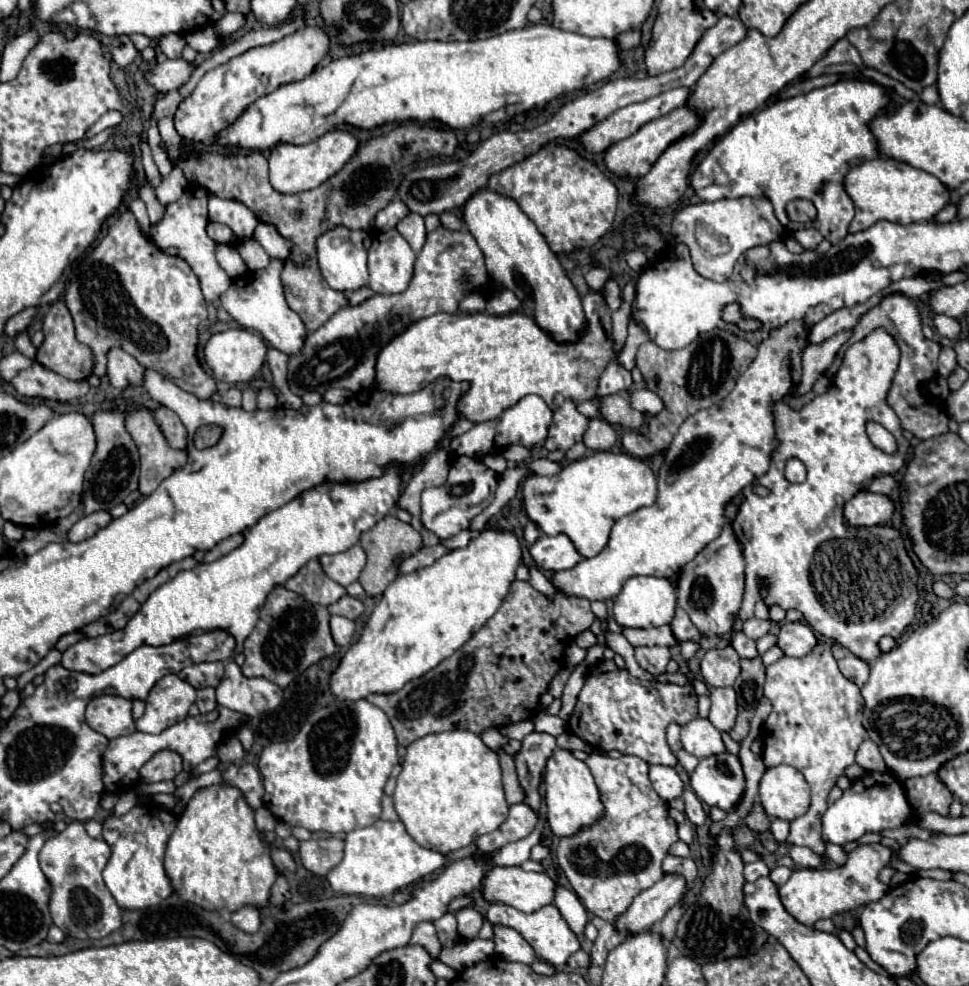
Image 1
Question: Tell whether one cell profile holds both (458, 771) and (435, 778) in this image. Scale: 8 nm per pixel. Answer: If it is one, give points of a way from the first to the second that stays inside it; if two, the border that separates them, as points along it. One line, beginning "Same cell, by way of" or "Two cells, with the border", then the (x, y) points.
Same cell, by way of (446, 773)

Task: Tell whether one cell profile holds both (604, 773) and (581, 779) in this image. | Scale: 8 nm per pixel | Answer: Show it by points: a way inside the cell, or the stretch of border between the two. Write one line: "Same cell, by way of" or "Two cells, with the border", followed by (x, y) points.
Two cells, with the border (556, 839), (574, 835), (579, 832), (579, 829), (593, 825), (603, 816), (604, 807), (601, 803), (599, 790), (589, 766), (584, 761)

